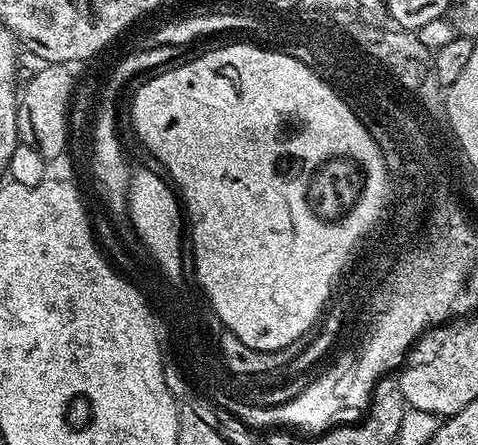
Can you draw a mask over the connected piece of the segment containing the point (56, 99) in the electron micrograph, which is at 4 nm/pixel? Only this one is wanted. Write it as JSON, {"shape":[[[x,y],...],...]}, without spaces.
{"shape":[[[43,65],[21,91],[16,113],[18,114],[18,132],[21,143],[32,143],[46,161],[52,160],[67,151],[68,146],[68,110],[70,99],[74,96],[71,69],[67,65]]]}

